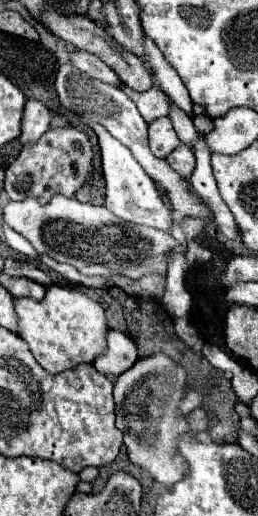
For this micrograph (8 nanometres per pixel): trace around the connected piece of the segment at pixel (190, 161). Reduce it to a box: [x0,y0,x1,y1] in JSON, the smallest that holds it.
[168,146,196,178]

